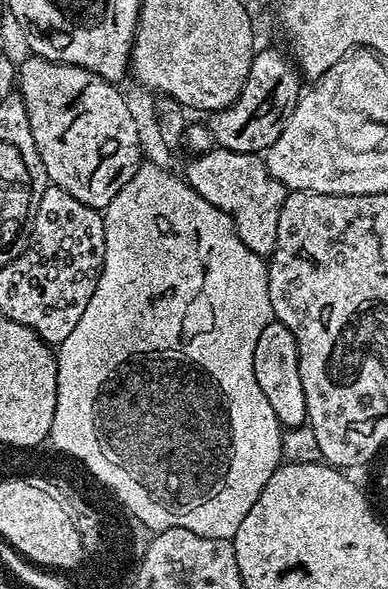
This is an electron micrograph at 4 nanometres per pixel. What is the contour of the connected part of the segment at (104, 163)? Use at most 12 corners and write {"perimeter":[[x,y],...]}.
{"perimeter":[[18,63],[51,186],[103,209],[136,175],[140,127],[115,82]]}

